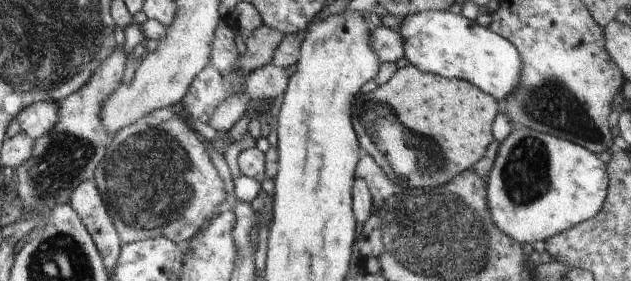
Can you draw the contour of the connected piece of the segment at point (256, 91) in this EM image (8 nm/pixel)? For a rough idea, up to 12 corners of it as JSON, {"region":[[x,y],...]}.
{"region":[[257,67],[246,77],[246,99],[269,103],[287,90],[283,67]]}

